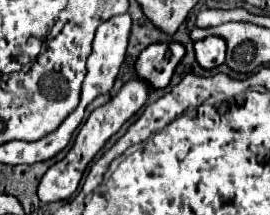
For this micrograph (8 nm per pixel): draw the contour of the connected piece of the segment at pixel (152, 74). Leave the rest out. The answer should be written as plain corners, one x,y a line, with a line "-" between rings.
155,42
139,54
135,64
137,76
151,88
165,88
183,56
185,48
181,42

